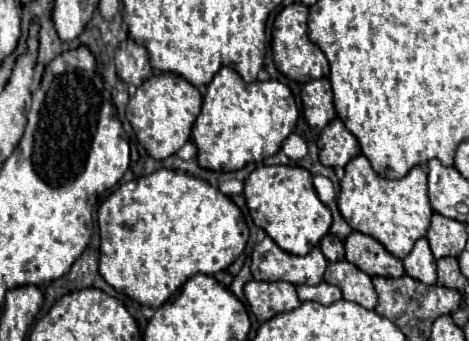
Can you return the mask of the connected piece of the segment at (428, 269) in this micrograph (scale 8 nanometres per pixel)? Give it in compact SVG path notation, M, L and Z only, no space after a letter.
M425 237L415 243L413 251L403 259L403 265L405 265L407 275L411 275L413 279L419 279L427 285L433 285L437 279L437 269L435 269L437 263L435 263L435 257L433 257Z

